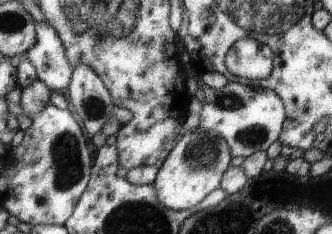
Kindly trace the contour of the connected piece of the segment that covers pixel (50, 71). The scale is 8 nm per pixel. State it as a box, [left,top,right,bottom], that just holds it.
[24,21,74,91]

